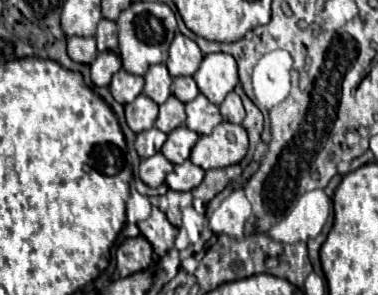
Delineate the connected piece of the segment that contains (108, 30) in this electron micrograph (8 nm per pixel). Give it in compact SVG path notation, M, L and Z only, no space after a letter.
M101 20L99 28L97 28L97 34L95 34L95 40L97 40L99 52L117 50L117 26L115 26L115 22Z

